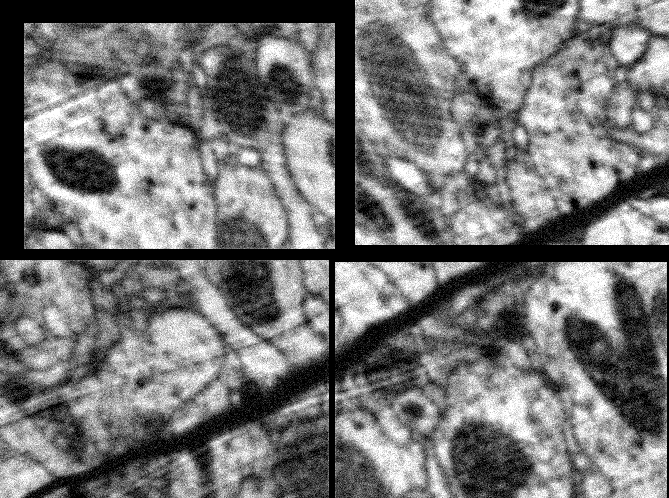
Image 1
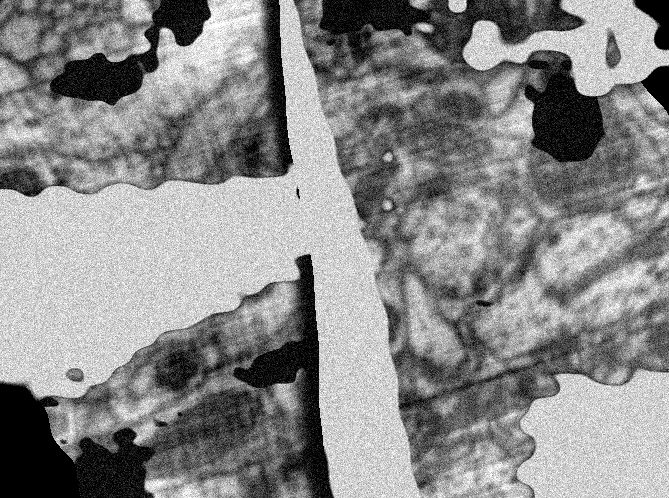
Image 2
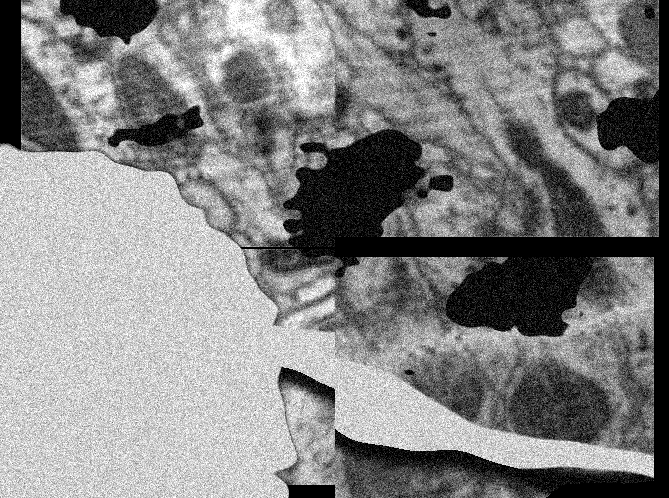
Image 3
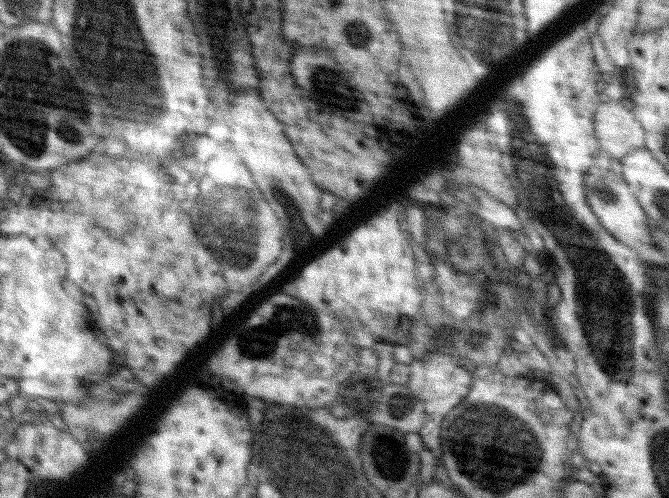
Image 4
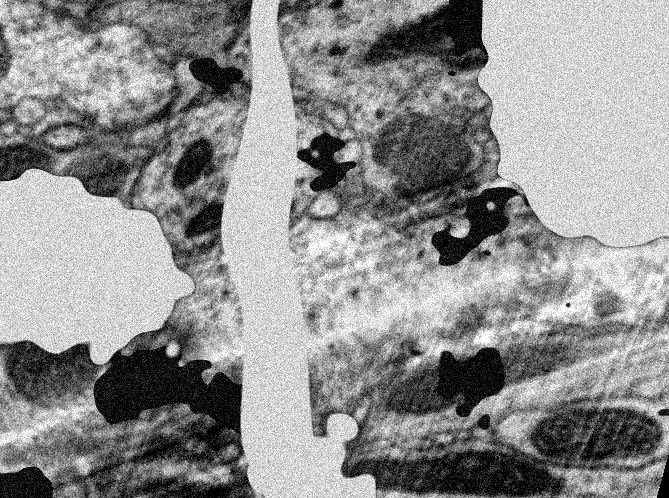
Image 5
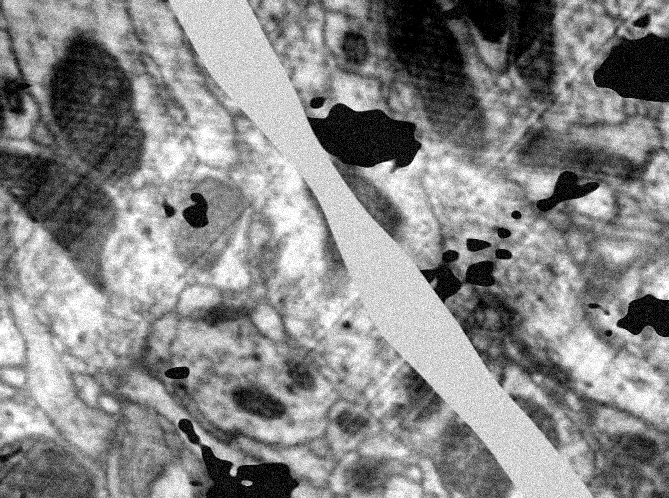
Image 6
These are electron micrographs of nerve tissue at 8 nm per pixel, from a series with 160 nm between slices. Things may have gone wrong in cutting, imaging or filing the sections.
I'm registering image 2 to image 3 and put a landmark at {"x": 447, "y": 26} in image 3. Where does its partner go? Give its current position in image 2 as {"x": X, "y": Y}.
{"x": 108, "y": 121}

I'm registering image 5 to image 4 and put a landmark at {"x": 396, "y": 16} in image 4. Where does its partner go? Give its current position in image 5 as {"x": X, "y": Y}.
{"x": 604, "y": 352}

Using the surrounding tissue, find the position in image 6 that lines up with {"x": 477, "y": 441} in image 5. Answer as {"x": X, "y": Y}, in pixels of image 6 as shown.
{"x": 511, "y": 84}

